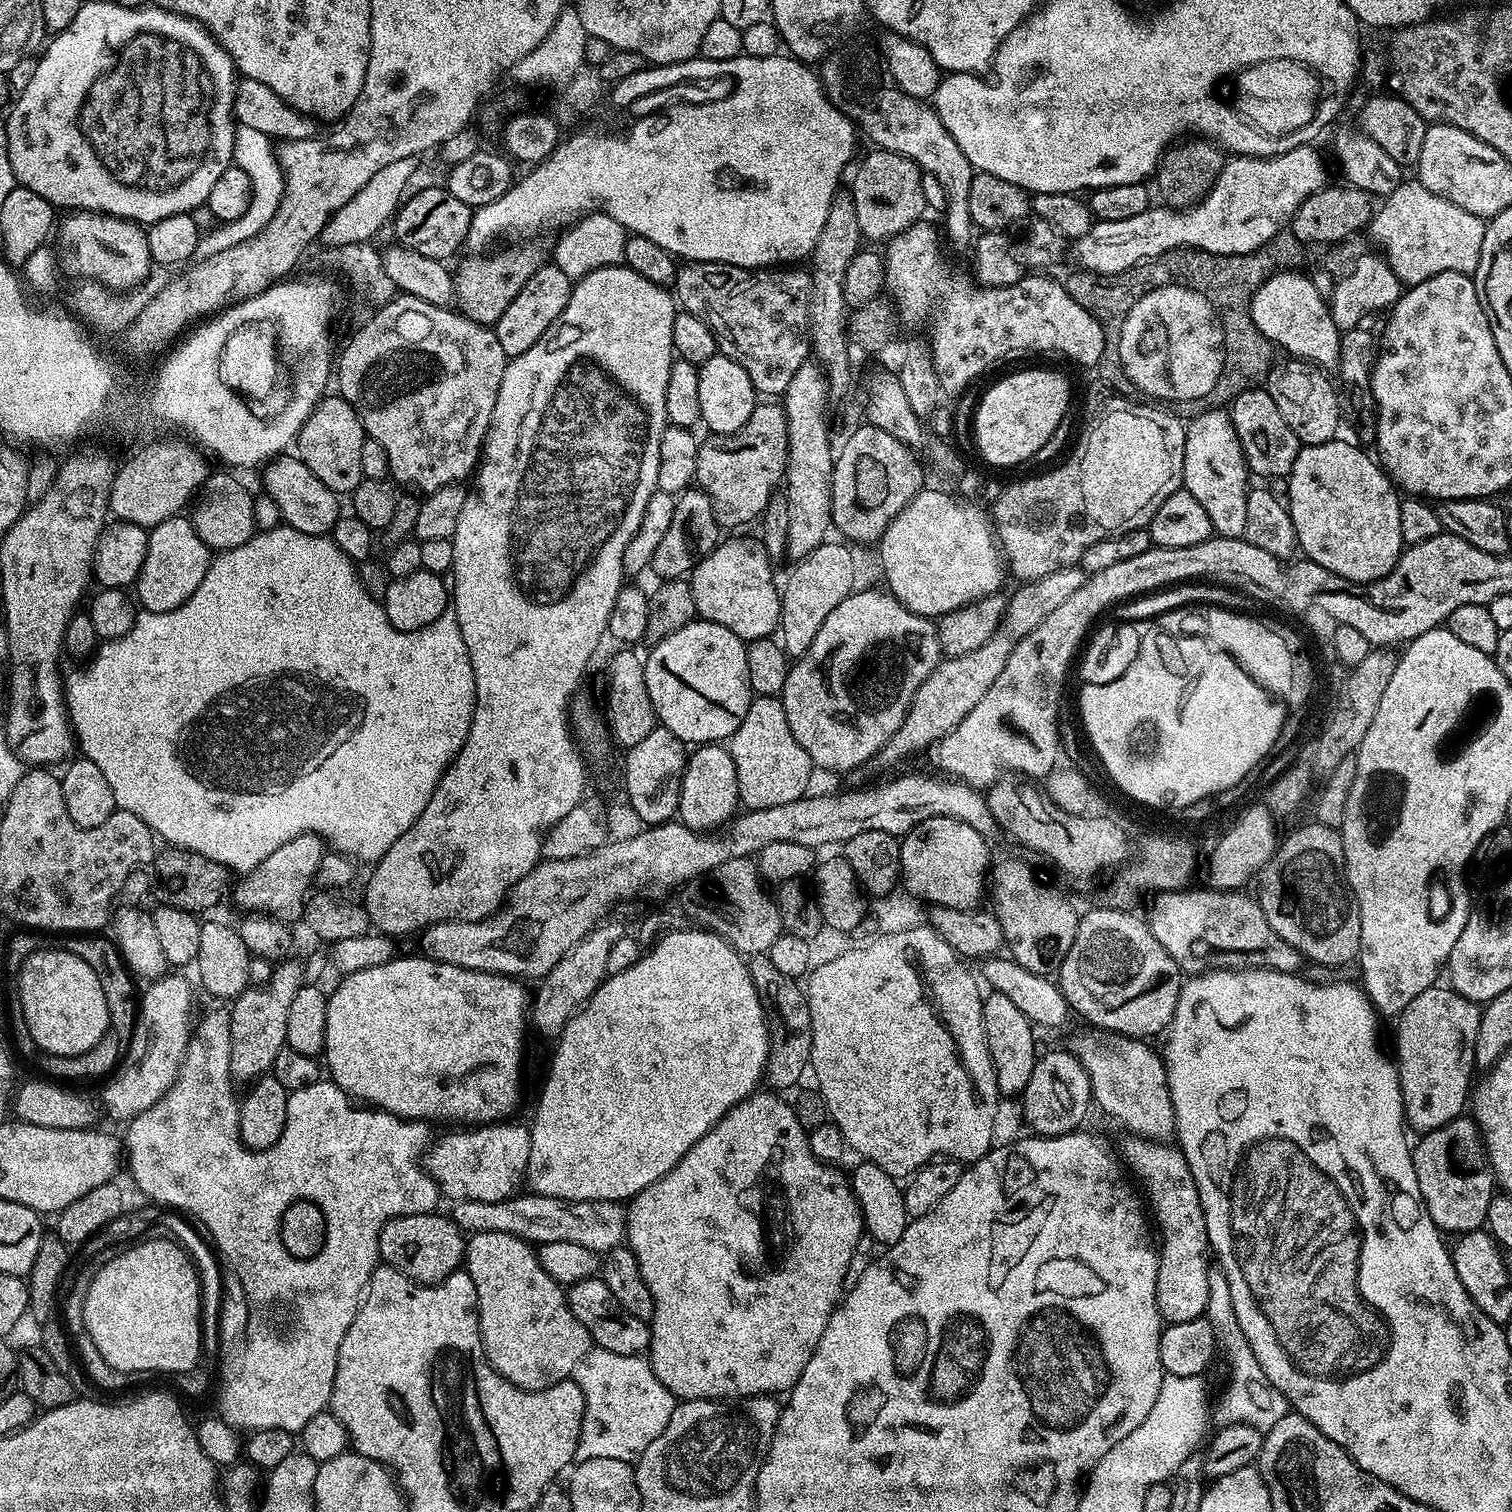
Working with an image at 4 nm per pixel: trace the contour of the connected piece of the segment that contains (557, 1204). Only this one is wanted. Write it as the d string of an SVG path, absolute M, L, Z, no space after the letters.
M528 1190L525 1196L513 1194L498 1202L458 1200L451 1205L450 1219L465 1234L501 1232L527 1240L533 1246L546 1242L578 1242L597 1254L621 1247L626 1236L626 1212L614 1200L563 1200L540 1196Z

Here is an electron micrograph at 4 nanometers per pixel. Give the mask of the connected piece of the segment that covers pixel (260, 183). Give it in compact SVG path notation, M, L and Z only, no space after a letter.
M237 124L234 134L232 164L246 170L246 174L250 174L252 201L246 214L242 214L242 218L223 223L220 226L220 232L208 233L207 231L201 235L195 255L196 260L214 258L214 254L222 254L222 250L230 250L230 246L238 246L238 242L246 242L246 238L254 238L254 234L258 234L258 230L262 230L262 226L266 226L266 222L270 222L270 218L274 218L274 210L278 210L278 202L282 202L284 175L279 162L276 161L272 137L262 134L262 130L253 130L251 126Z

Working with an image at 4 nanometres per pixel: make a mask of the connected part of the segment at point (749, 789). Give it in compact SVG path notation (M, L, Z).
M756 696L746 710L746 718L742 718L742 726L730 737L730 751L738 778L740 803L745 809L786 806L786 802L800 800L809 791L814 765L810 754L798 746L798 738L790 734L783 699Z

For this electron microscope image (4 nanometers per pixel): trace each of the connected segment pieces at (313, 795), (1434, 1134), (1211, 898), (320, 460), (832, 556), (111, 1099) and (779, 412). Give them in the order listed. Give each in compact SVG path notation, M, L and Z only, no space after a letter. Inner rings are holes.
M287 526L271 528L265 532L257 531L242 546L221 551L209 563L206 578L202 578L198 590L194 590L194 594L190 594L190 598L180 608L175 608L169 612L137 611L134 626L128 633L117 640L103 641L97 647L94 657L88 664L92 664L88 670L78 673L77 676L71 677L69 675L67 677L66 703L74 729L75 743L78 745L79 751L80 748L84 751L81 752L83 759L94 762L94 766L98 766L98 770L102 770L102 775L106 777L106 782L110 782L110 790L114 790L114 798L119 811L138 814L138 818L142 818L142 822L146 822L146 826L150 826L153 833L161 841L168 840L164 842L177 848L185 848L191 852L202 854L206 858L218 862L223 868L229 869L233 873L240 872L239 874L251 872L266 858L270 858L270 854L274 854L274 850L278 850L278 846L282 846L286 842L308 833L320 837L321 840L327 842L331 847L333 844L336 847L333 849L342 857L351 858L353 861L369 860L369 862L375 862L384 857L386 850L390 850L390 846L402 833L410 830L410 826L423 814L424 808L430 802L441 775L455 760L456 753L464 744L464 737L472 725L474 689L472 687L470 654L464 650L462 630L456 628L455 619L441 618L435 620L430 628L410 630L408 633L392 628L390 622L384 618L383 603L378 602L377 597L375 600L374 597L368 596L366 589L360 588L360 576L358 573L352 572L352 568L354 568L354 561L346 556L342 549L336 547L331 535L311 536L305 532L298 531L296 528Z
M1461 1114L1458 1119L1446 1122L1446 1126L1438 1126L1432 1132L1423 1133L1417 1140L1420 1141L1417 1144L1415 1141L1411 1149L1414 1174L1418 1178L1418 1190L1422 1194L1426 1210L1436 1227L1444 1234L1463 1234L1483 1229L1494 1195L1494 1177L1475 1120Z
M1192 888L1187 890L1177 890L1175 892L1162 892L1155 897L1152 909L1146 913L1148 927L1151 928L1154 938L1162 942L1166 954L1174 958L1176 963L1187 966L1196 956L1200 944L1204 948L1209 948L1212 952L1233 952L1236 956L1249 956L1249 961L1266 968L1275 968L1277 972L1291 972L1293 974L1301 971L1300 967L1306 964L1305 958L1290 942L1278 938L1274 934L1274 926L1266 922L1266 914L1260 908L1259 899L1247 896L1244 890L1225 890L1222 888Z
M339 394L325 395L314 411L307 413L299 425L294 441L298 458L328 489L337 494L350 494L364 479L362 446L366 433L358 414Z
M832 543L819 544L808 557L793 567L796 569L789 574L785 584L783 581L778 636L789 657L799 658L802 654L806 654L806 650L810 650L810 642L814 642L822 622L826 622L834 606L838 606L838 602L851 596L857 587L857 557L852 557L852 552L846 545Z
M165 974L159 980L151 981L147 985L148 989L145 990L144 996L142 992L138 1000L136 1027L123 1049L122 1059L118 1067L111 1073L110 1079L107 1081L109 1084L104 1088L104 1104L121 1122L127 1122L132 1117L142 1114L142 1110L150 1110L150 1106L154 1106L154 1102L158 1102L164 1097L166 1090L170 1090L170 1086L178 1074L180 1063L184 1061L190 1025L194 1020L194 1015L192 1016L192 992L182 977L172 975Z
M760 402L757 403L754 414L750 414L750 418L746 422L746 426L742 426L738 431L732 433L730 436L718 436L715 434L709 435L701 443L700 449L698 450L698 466L696 467L696 478L695 483L698 485L700 491L704 492L712 499L712 509L714 510L714 518L719 522L721 529L728 530L728 528L736 528L732 530L740 530L743 524L748 524L755 521L757 518L763 516L764 507L766 502L770 498L770 494L777 491L781 487L782 481L784 480L784 472L788 468L788 421L784 418L784 409L779 403L776 402Z

